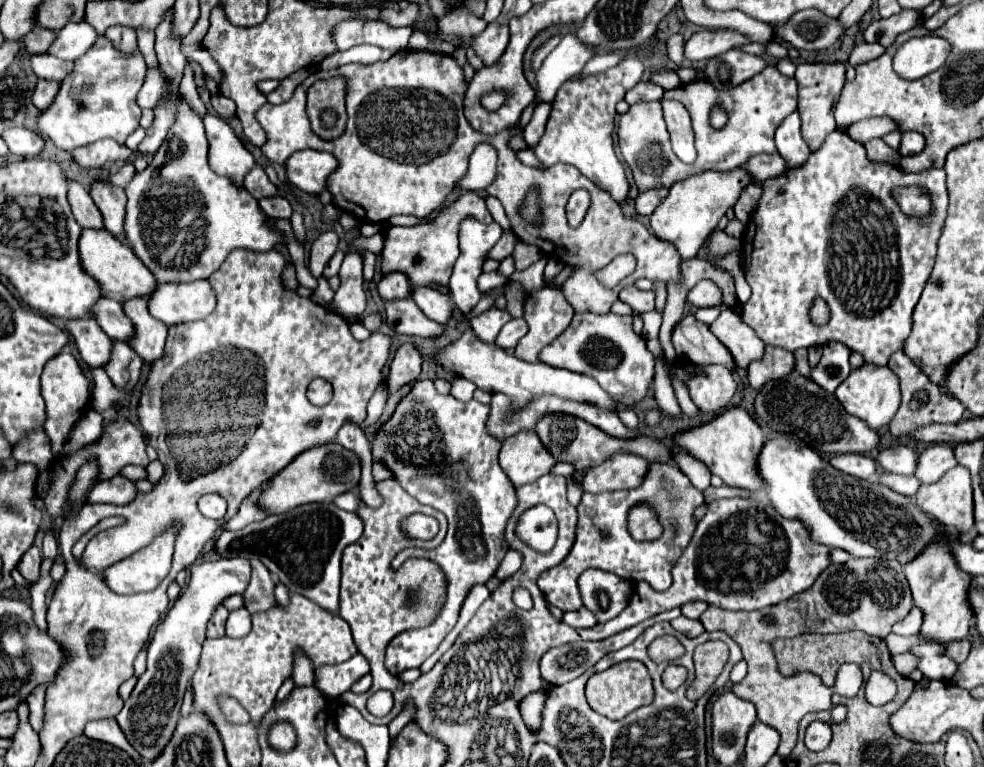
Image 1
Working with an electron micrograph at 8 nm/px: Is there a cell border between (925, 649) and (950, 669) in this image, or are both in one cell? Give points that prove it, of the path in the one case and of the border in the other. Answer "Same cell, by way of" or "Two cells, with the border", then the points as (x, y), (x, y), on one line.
Same cell, by way of (937, 661)

